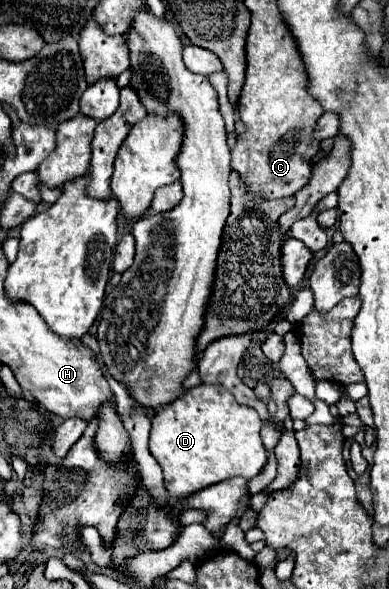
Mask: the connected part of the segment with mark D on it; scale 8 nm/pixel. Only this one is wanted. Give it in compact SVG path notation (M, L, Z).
M201 383L155 413L151 419L149 451L163 469L169 495L173 499L185 499L225 479L253 479L267 463L259 431L261 419L253 407L239 405L221 385Z

